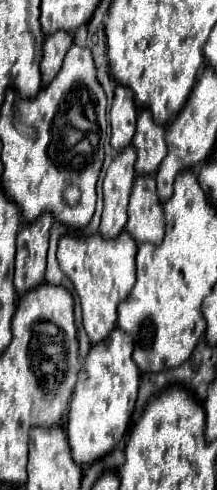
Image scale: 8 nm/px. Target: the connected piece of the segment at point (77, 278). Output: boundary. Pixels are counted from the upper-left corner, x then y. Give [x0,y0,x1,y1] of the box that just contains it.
[58,231,136,343]

